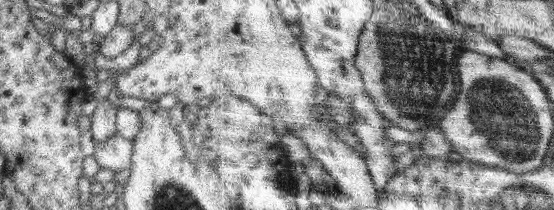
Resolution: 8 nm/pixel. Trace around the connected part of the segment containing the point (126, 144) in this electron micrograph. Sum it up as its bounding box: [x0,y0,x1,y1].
[94,134,133,172]

